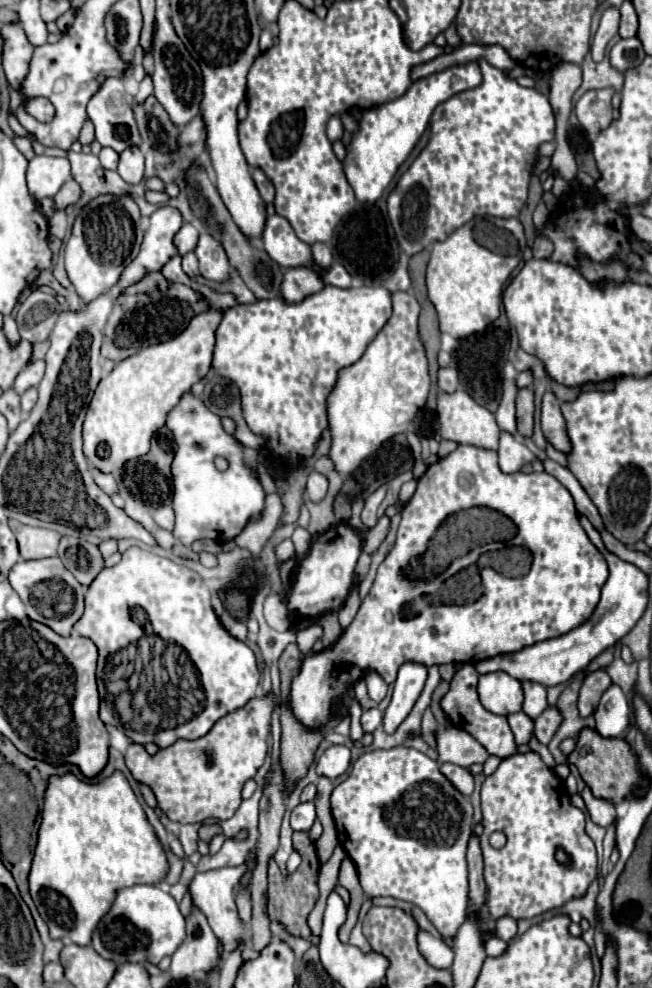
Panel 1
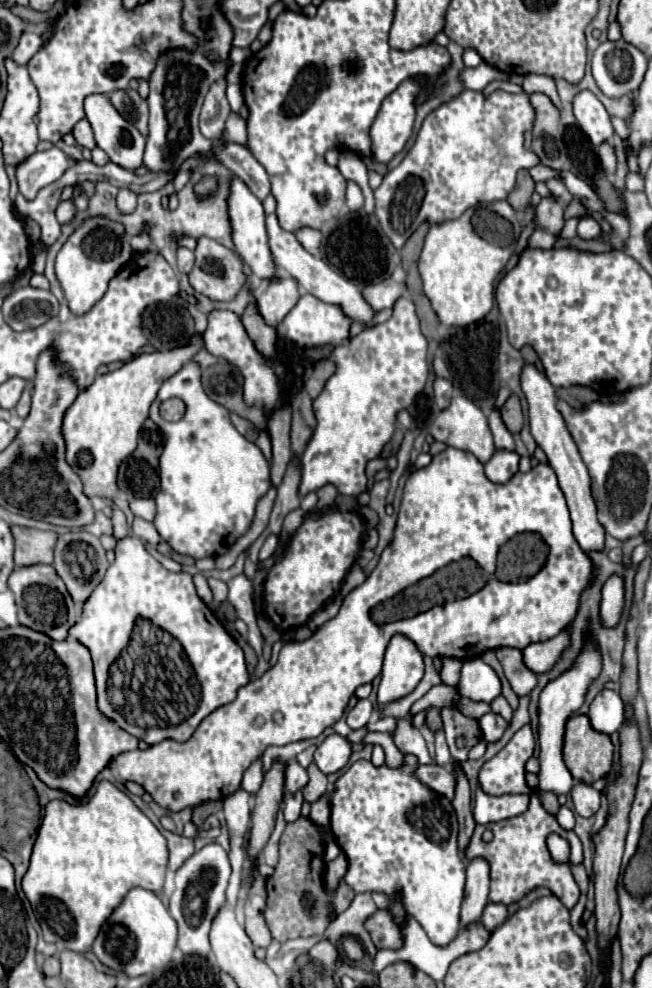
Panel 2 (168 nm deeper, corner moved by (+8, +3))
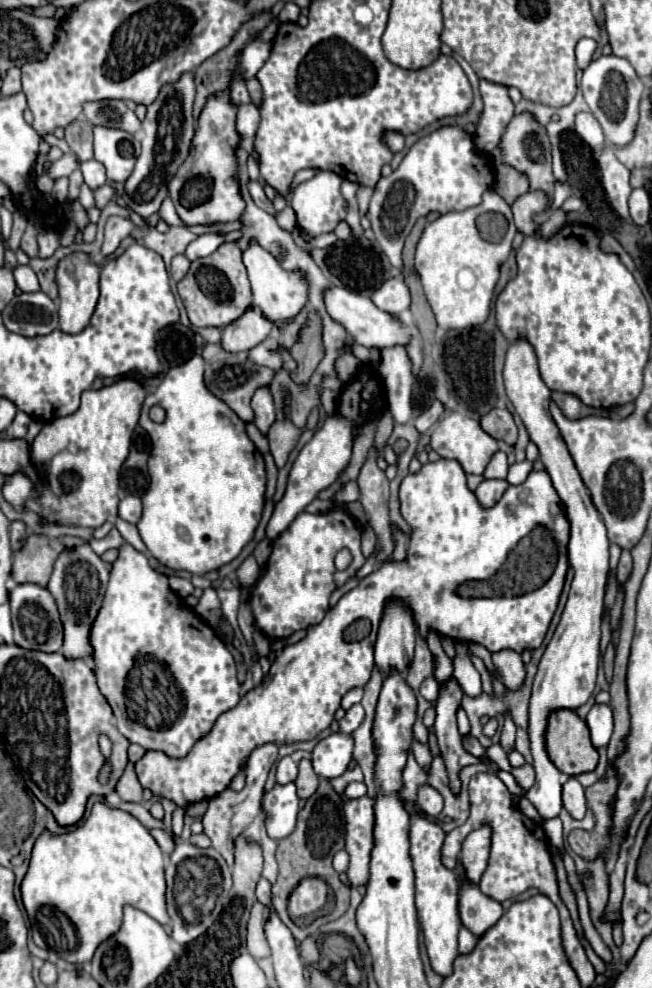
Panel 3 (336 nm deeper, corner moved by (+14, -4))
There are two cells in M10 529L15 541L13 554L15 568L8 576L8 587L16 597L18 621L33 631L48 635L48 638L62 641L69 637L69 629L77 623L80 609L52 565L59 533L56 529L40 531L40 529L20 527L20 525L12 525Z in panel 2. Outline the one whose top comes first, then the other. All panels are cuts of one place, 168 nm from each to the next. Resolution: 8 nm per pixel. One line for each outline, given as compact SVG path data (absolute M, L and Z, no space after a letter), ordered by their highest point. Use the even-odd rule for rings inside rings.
M20 525L10 526L15 550L13 558L15 566L35 565L36 563L52 564L55 543L59 536L56 529L40 531Z
M36 563L28 566L15 566L8 576L8 587L16 597L18 621L33 631L40 631L55 641L69 637L69 629L77 623L79 605L75 604L62 578L56 574L52 564Z

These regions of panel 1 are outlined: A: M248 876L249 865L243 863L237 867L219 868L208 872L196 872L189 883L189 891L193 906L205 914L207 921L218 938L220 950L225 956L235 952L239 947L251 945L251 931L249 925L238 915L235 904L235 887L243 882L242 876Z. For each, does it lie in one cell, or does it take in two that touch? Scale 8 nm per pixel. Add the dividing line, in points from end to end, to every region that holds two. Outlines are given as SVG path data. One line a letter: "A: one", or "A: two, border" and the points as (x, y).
A: one

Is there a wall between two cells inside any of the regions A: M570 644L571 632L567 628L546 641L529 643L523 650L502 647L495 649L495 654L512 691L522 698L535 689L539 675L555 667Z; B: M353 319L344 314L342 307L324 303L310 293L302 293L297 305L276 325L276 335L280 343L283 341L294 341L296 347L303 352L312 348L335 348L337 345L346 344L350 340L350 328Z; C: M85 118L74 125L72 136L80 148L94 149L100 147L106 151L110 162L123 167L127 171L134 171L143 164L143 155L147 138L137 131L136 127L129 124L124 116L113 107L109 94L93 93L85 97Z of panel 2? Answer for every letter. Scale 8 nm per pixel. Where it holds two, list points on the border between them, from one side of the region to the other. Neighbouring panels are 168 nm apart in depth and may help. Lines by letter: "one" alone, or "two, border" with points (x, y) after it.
A: two, border (522, 650), (521, 661), (538, 676)
B: one
C: two, border (85, 117), (91, 127), (96, 146)

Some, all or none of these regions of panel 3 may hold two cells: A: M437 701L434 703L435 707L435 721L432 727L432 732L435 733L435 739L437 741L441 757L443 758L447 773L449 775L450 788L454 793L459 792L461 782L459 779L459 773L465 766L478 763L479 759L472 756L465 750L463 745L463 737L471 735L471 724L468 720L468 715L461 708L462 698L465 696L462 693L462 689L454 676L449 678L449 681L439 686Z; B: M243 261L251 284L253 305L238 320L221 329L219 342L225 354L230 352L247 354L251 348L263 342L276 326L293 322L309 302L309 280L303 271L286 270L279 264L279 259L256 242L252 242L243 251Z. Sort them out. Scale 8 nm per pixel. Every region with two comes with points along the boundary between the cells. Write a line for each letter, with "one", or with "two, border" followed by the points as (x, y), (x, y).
A: two, border (460, 707), (456, 710), (456, 725), (463, 736)
B: two, border (252, 305), (264, 316), (275, 326)

